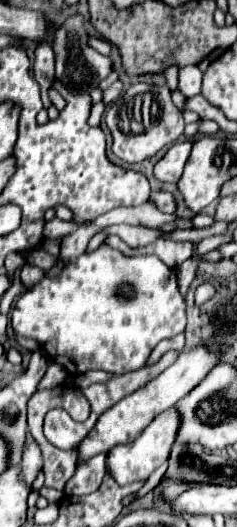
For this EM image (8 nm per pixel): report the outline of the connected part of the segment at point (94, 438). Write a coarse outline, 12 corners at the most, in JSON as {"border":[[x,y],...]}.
{"border":[[181,352],[99,416],[77,464],[133,442],[207,376],[219,354]]}

